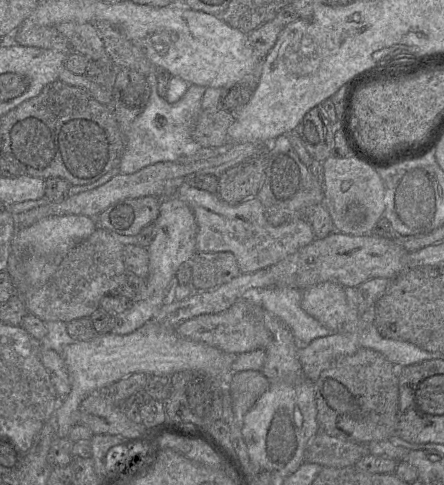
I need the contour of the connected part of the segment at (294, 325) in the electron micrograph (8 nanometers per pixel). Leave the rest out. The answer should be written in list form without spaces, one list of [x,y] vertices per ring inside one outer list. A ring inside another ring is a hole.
[[[295,287],[252,288],[240,299],[259,303],[290,328],[300,346],[306,346],[314,339],[328,336],[333,331],[303,310],[302,292]]]

